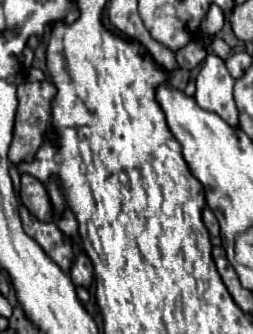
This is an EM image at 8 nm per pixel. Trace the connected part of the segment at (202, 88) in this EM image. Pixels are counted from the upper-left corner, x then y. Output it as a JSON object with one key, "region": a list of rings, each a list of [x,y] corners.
{"region":[[[207,55],[197,75],[195,101],[201,109],[219,113],[229,125],[237,125],[237,107],[233,101],[235,79],[229,75],[225,61],[217,55]]]}

